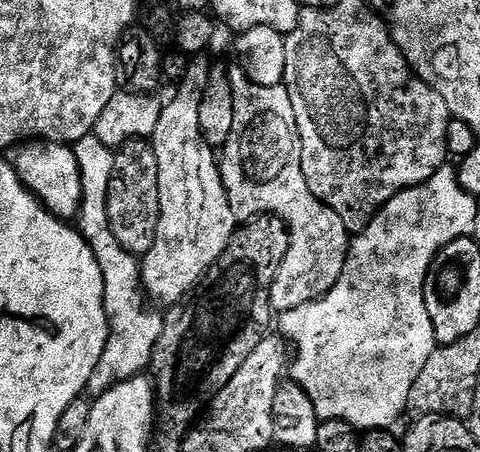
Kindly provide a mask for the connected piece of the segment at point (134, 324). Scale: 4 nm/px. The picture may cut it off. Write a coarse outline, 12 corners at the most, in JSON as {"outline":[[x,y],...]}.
{"outline":[[72,147],[76,227],[104,274],[110,323],[89,395],[150,368],[164,316],[146,308],[139,257],[120,246],[106,199],[114,152]]}

